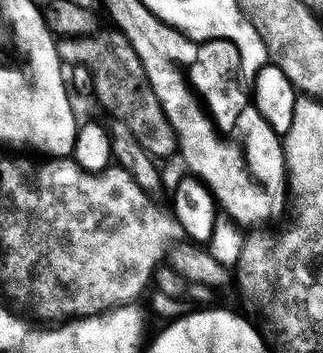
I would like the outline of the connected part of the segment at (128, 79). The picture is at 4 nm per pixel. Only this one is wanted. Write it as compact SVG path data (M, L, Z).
M115 29L101 32L91 38L60 39L60 58L68 65L88 67L94 77L94 99L97 99L111 118L125 124L141 142L145 150L156 161L168 159L174 155L174 132L164 117L164 110L150 85L150 77L146 77L146 69L142 61L138 61L138 53L134 53L134 45L126 41L126 37Z

